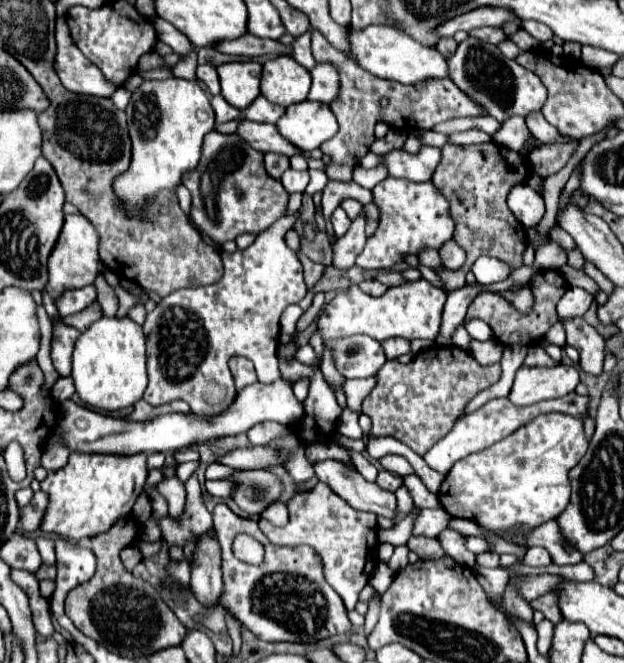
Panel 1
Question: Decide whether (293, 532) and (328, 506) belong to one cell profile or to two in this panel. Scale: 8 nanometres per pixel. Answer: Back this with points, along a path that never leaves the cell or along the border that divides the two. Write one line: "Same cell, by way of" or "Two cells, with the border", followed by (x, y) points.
Same cell, by way of (307, 514)

